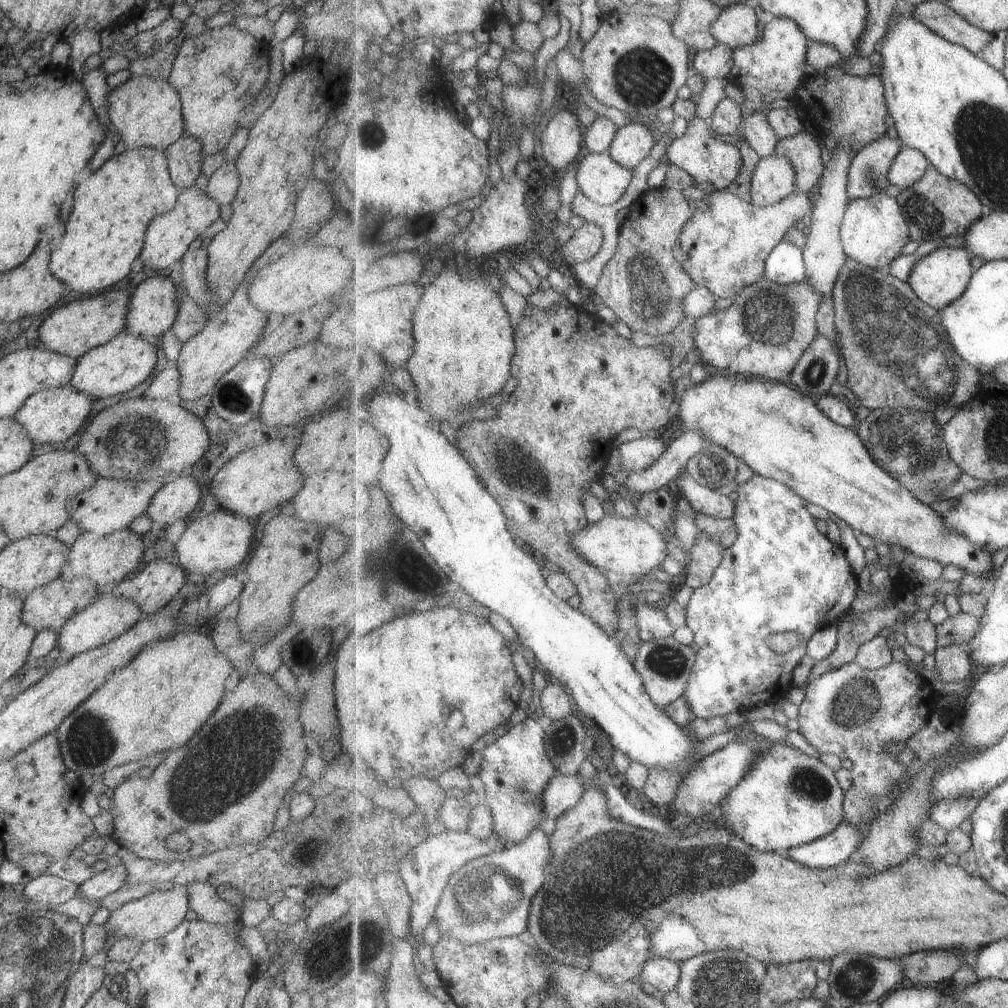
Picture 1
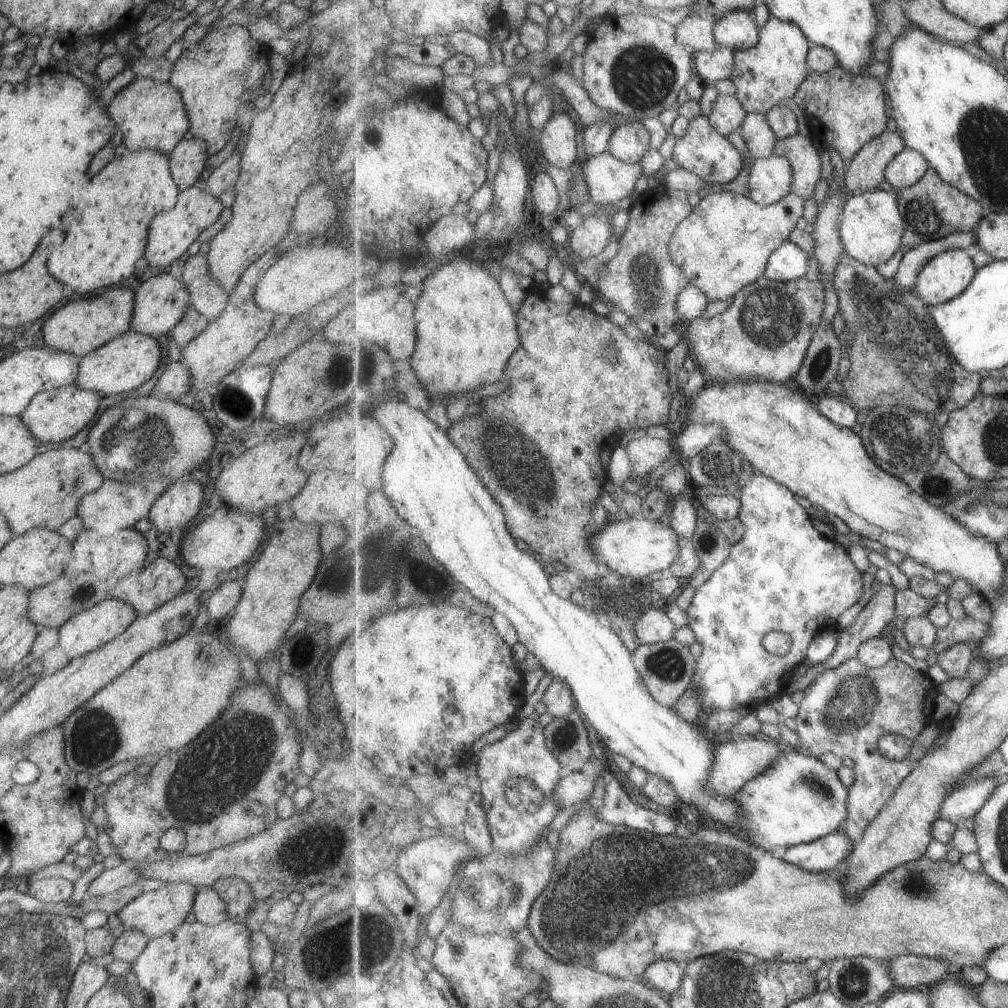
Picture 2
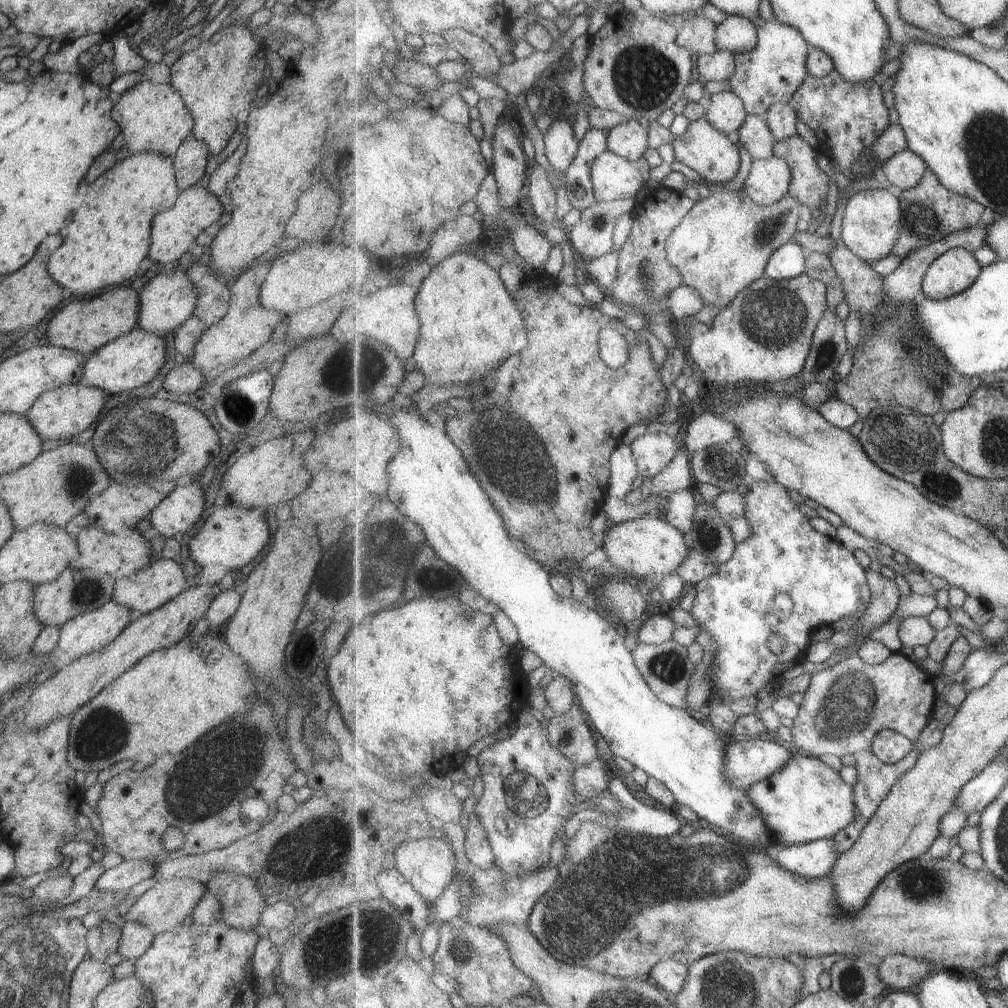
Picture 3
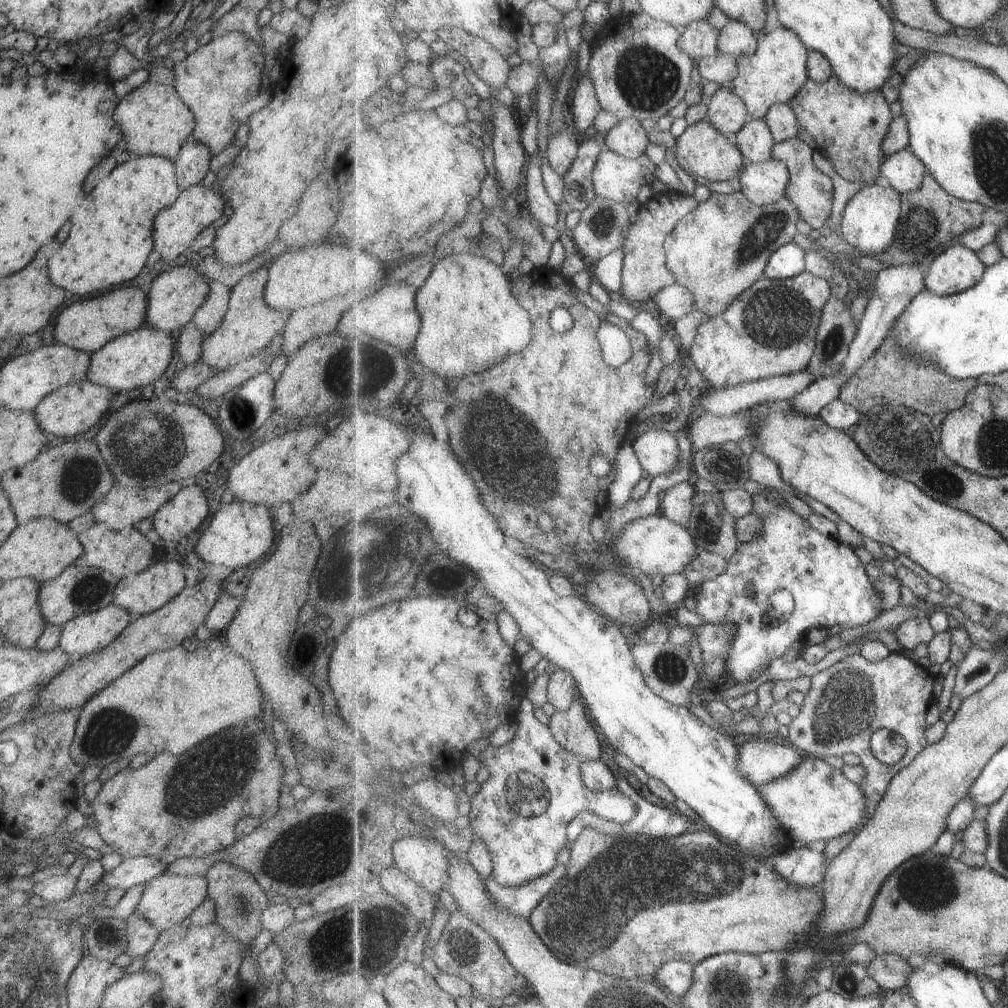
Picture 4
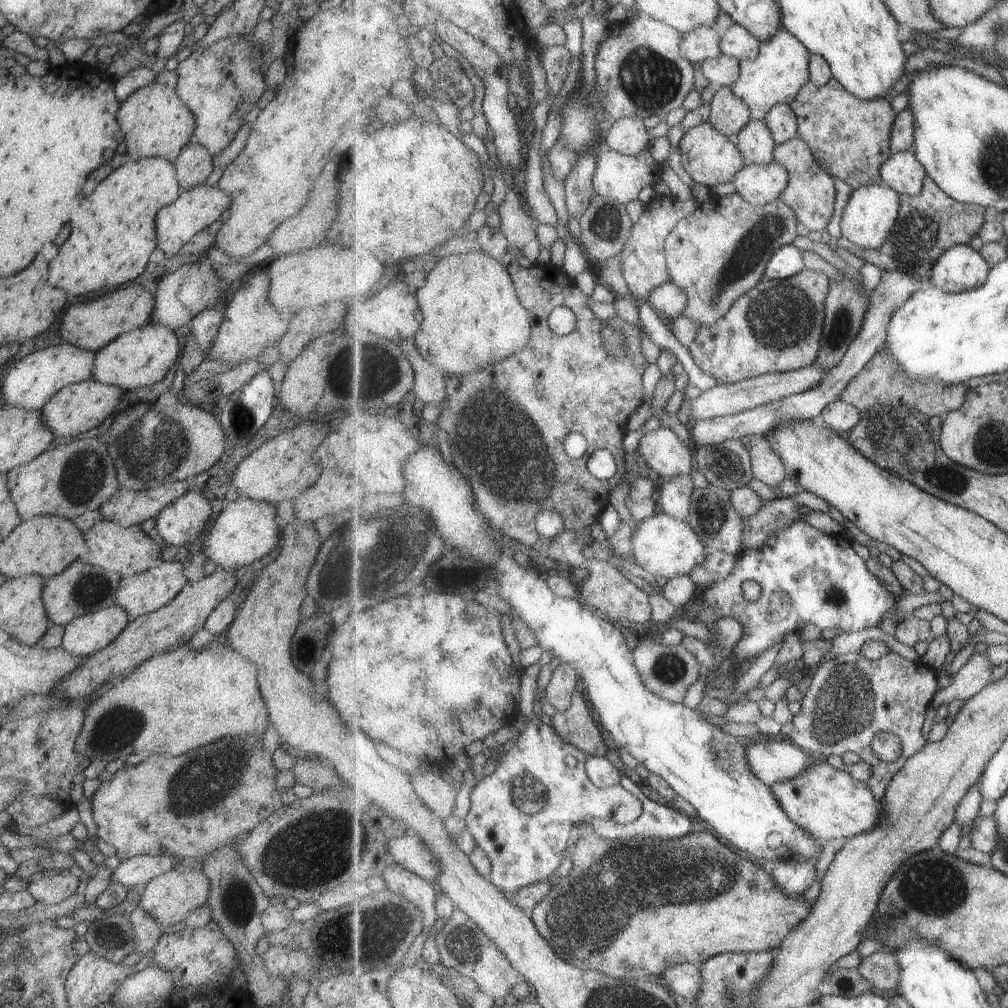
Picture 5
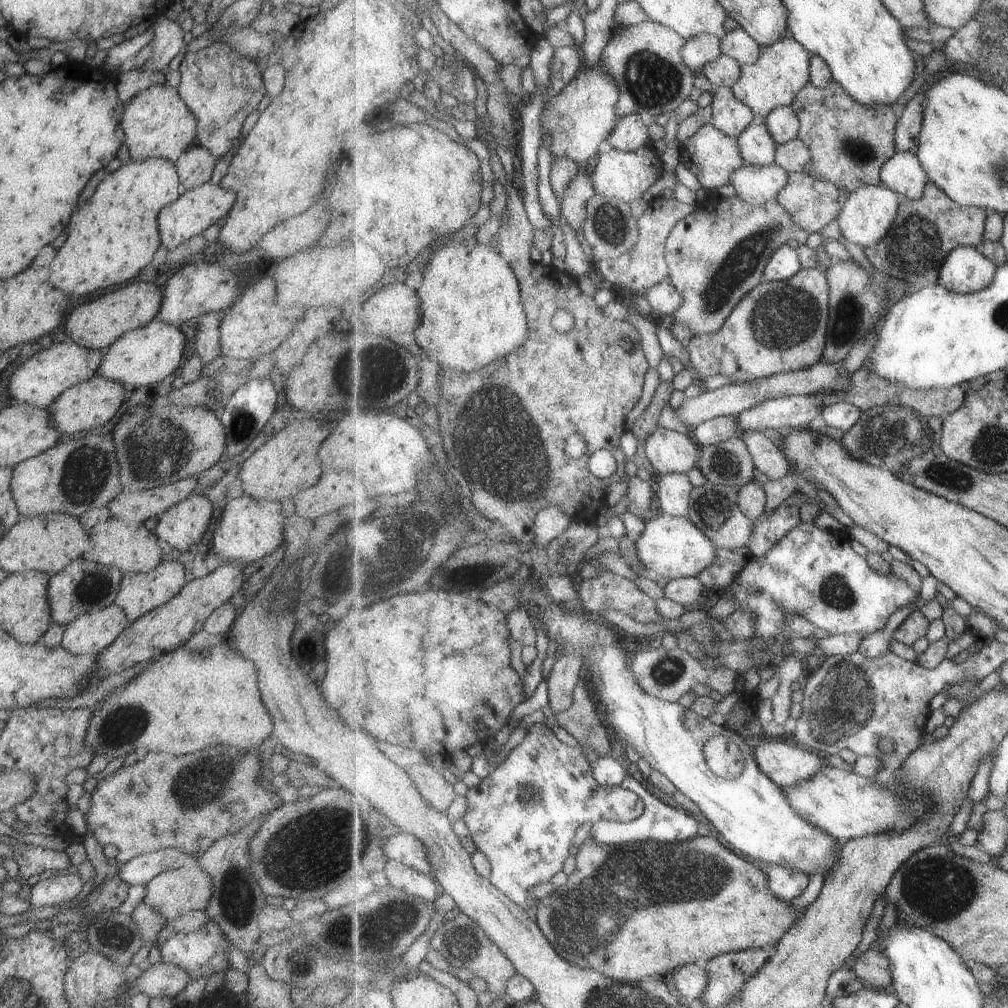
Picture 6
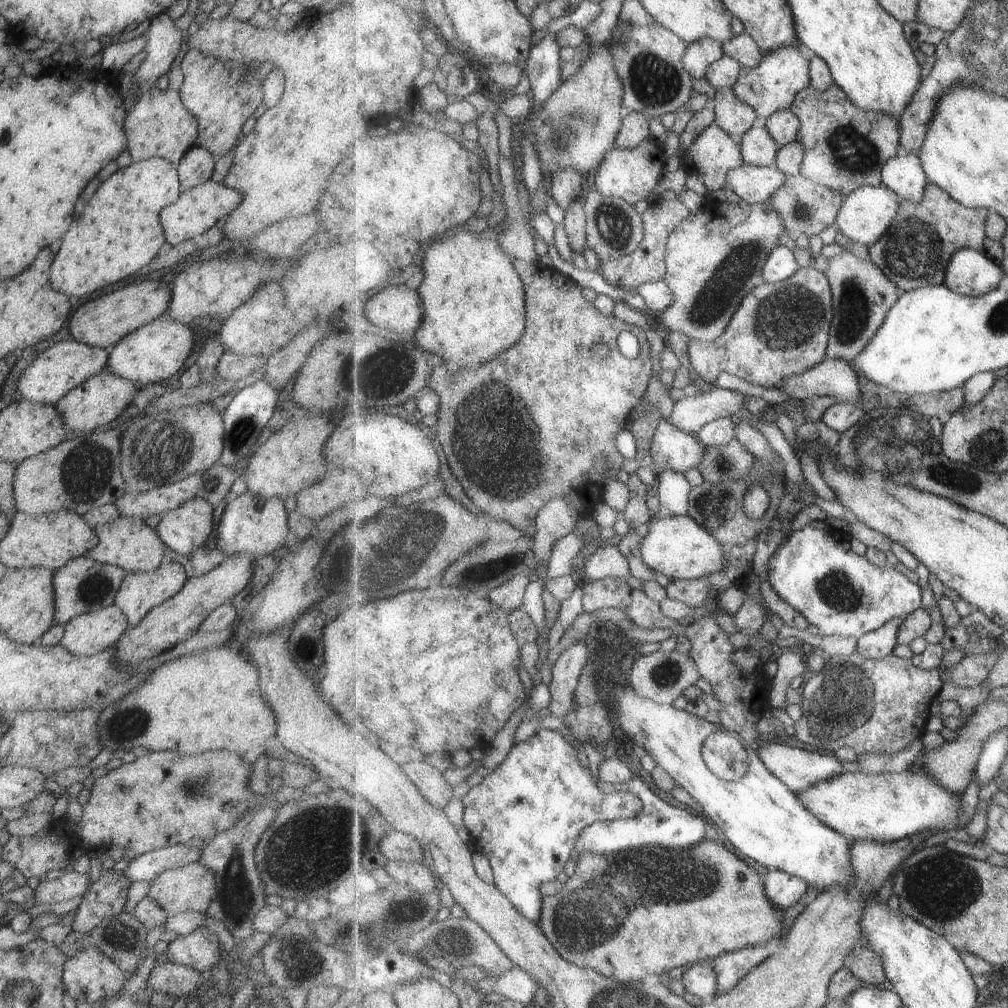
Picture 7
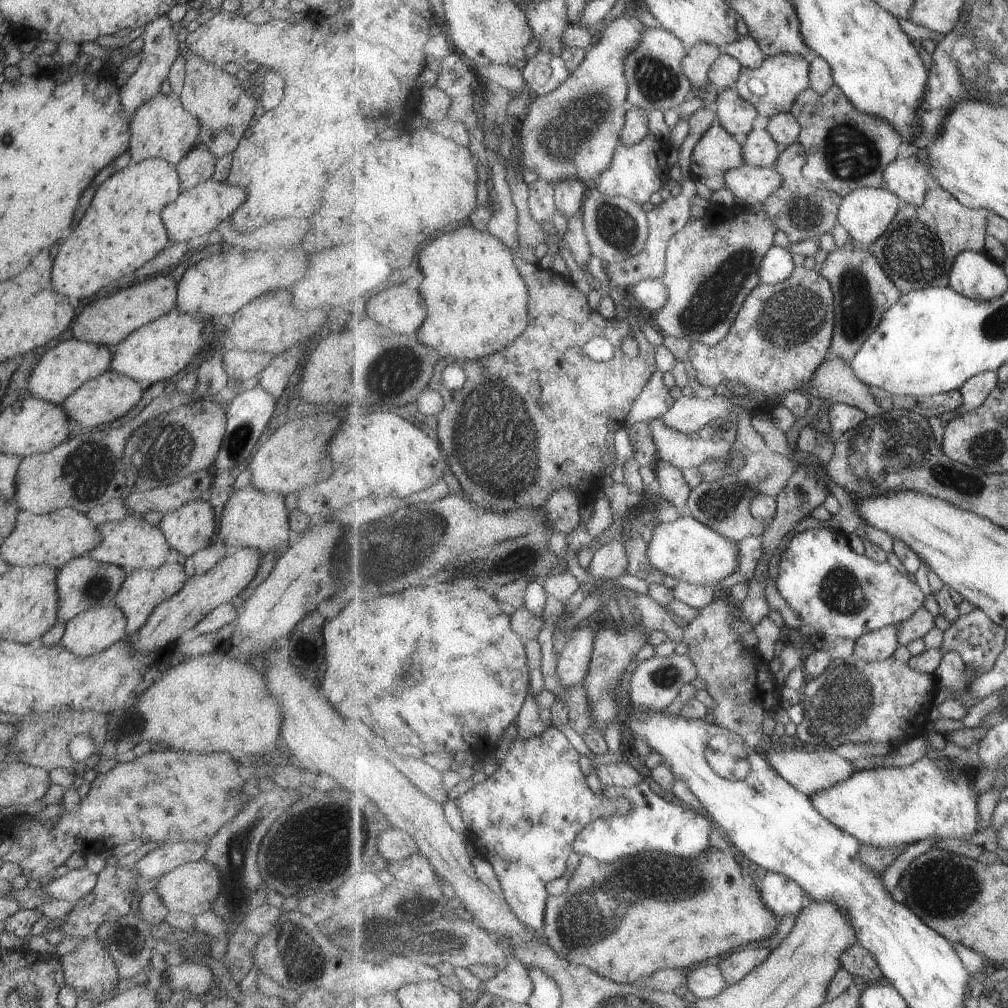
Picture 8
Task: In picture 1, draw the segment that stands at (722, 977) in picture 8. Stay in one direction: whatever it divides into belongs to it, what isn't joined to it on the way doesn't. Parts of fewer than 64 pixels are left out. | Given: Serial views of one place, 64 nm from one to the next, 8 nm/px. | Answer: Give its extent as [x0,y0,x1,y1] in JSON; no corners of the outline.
[640,957,682,993]

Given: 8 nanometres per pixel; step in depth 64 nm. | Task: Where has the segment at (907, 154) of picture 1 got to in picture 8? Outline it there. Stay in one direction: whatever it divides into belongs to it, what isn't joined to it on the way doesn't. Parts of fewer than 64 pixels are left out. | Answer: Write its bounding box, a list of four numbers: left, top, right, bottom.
[885,154,929,207]

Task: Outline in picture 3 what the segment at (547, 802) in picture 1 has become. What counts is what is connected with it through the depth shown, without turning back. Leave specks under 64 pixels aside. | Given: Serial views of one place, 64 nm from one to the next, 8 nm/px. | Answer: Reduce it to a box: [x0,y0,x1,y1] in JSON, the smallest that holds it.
[574,763,612,798]

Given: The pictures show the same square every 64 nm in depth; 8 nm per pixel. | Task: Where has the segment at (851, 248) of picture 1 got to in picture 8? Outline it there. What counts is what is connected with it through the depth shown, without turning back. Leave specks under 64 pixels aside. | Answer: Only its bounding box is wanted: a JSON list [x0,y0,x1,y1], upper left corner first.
[839,186,904,246]

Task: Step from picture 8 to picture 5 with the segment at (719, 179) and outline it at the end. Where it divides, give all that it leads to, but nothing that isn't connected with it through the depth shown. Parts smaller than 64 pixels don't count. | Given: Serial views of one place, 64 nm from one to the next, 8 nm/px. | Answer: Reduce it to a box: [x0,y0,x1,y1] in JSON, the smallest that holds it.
[681,120,747,187]

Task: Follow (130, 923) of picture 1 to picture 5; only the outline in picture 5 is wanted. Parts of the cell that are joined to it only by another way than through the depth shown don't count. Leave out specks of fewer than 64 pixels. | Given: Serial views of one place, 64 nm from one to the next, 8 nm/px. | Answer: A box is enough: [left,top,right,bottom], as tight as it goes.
[139,869,210,929]

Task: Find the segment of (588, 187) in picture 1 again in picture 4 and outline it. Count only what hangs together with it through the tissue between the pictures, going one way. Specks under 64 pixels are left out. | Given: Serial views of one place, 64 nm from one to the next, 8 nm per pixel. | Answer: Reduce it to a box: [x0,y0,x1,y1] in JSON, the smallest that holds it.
[594,148,659,206]

